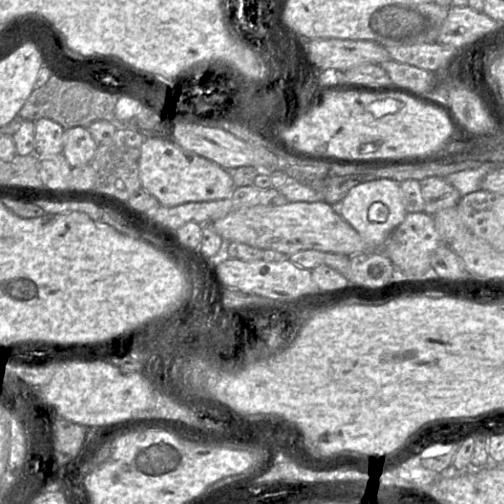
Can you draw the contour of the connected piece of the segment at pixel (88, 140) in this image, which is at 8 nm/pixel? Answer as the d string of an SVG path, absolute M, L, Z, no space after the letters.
M86 127L64 130L62 154L72 168L89 164L97 148L97 142Z

